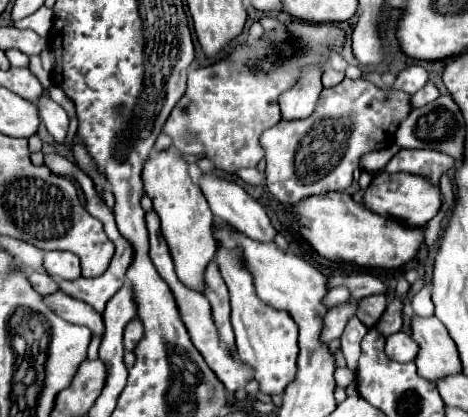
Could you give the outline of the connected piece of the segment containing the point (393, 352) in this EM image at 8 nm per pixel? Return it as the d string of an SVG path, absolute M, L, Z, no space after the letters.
M399 331L399 333L393 333L387 337L385 353L389 359L393 359L397 363L411 363L411 361L415 361L415 357L419 353L419 345L413 341L411 335L407 335L405 331Z

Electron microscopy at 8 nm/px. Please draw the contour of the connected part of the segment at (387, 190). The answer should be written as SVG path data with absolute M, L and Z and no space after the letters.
M383 171L383 173L375 175L371 185L367 187L367 191L363 195L363 205L367 205L367 209L377 215L387 215L391 219L401 221L403 225L423 227L437 215L437 211L441 207L441 191L439 191L439 187L429 185L419 175L407 175L407 173L389 175Z

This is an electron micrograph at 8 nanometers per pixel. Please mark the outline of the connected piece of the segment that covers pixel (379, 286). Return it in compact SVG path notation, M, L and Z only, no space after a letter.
M361 273L361 275L353 275L353 277L331 277L329 285L331 287L347 285L355 299L387 293L387 285L381 279L377 279L375 275L369 275L369 273Z

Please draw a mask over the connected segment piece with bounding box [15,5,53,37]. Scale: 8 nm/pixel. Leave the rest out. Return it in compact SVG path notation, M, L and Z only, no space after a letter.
M43 5L43 7L37 9L33 15L25 17L25 19L21 19L21 21L15 21L15 27L31 29L31 31L39 33L41 37L47 37L49 29L51 29L51 19L53 19L53 11Z

